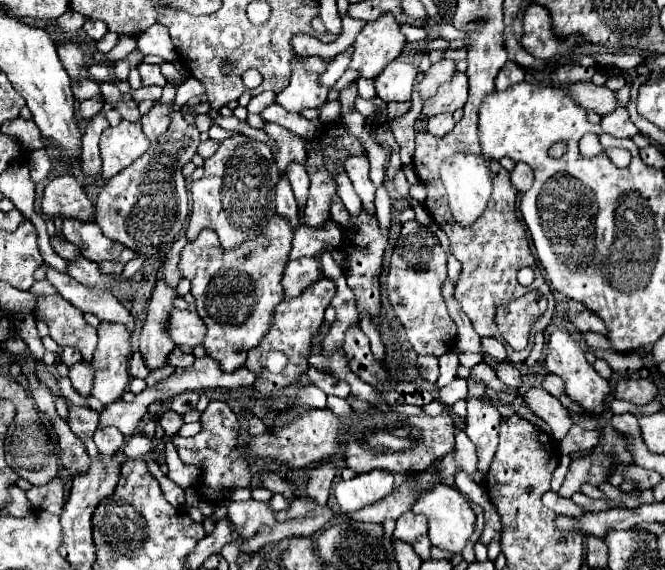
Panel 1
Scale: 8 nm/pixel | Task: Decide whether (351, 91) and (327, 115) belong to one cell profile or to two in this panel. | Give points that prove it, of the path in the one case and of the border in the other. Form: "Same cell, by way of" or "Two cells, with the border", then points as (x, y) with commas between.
Two cells, with the border (338, 100), (342, 110), (341, 117)

